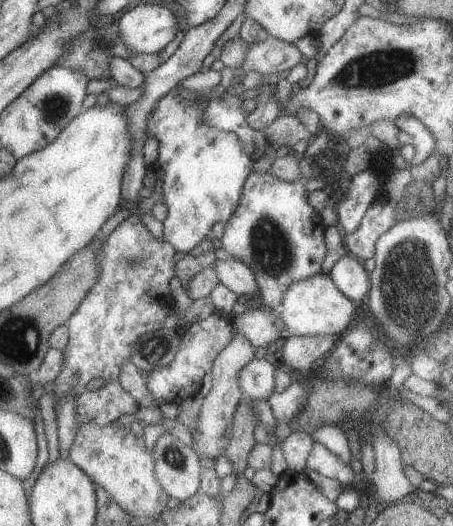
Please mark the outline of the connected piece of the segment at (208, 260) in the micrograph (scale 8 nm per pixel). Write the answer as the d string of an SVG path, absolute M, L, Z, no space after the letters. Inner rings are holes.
M209 238L202 239L193 249L190 249L181 260L175 262L175 273L180 284L185 289L188 287L190 279L205 269L209 264L213 264L215 258L215 247Z

